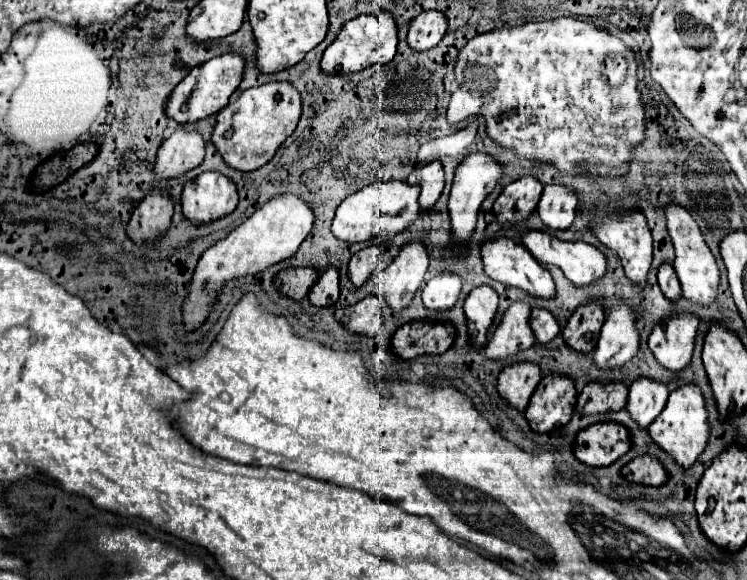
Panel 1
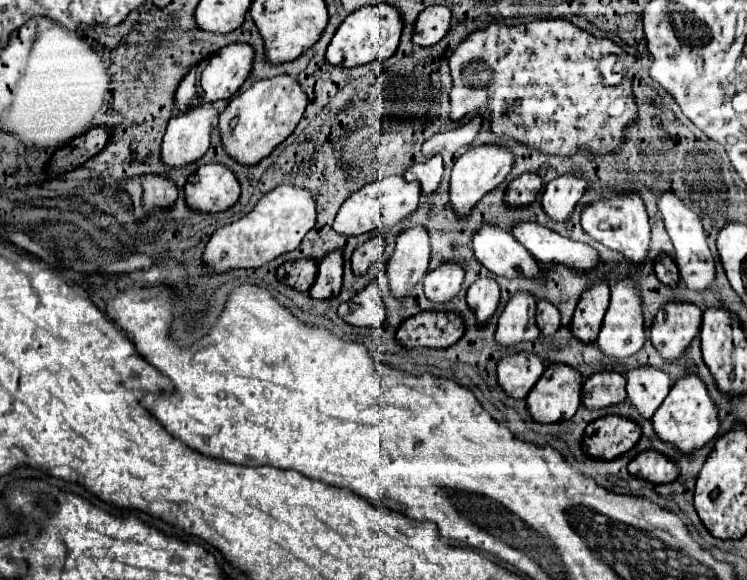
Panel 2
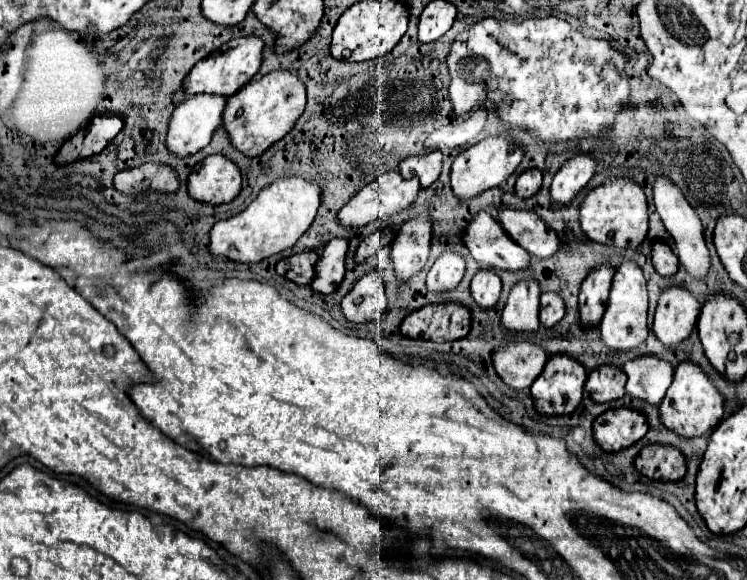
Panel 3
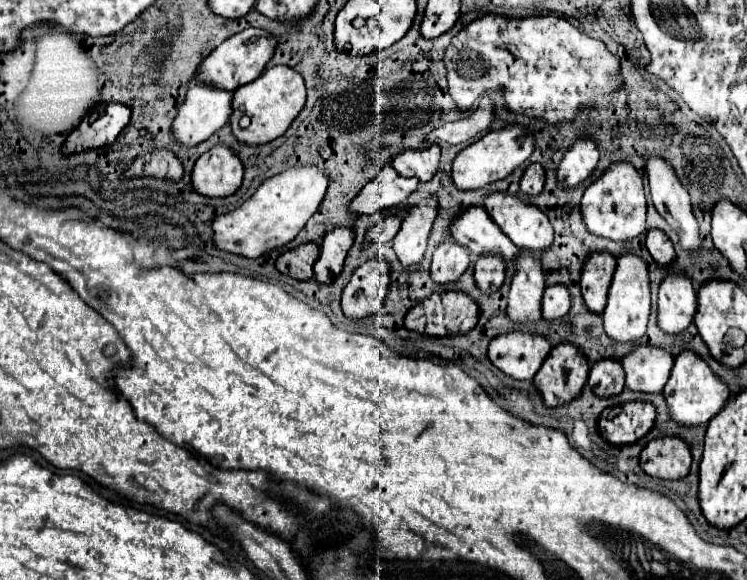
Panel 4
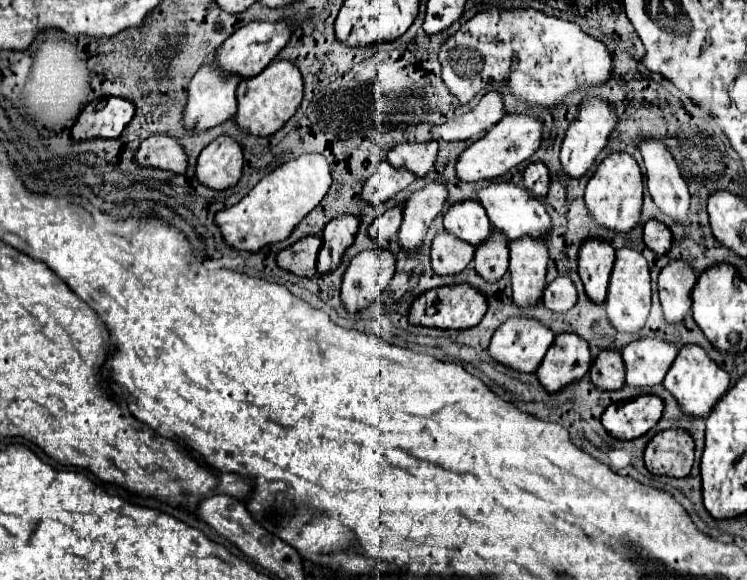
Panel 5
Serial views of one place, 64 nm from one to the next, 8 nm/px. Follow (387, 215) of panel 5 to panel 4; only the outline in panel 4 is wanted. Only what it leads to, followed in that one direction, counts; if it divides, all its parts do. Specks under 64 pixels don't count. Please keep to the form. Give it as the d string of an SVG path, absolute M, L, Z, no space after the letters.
M390 214L382 222L378 222L372 230L368 230L366 246L370 246L370 244L384 244L384 242L392 240L398 230L400 230L400 218Z

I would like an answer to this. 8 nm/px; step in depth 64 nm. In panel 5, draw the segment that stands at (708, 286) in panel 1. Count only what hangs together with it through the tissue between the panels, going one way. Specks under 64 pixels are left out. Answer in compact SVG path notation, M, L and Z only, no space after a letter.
M648 138L638 142L638 150L646 164L646 184L656 206L674 220L688 220L688 186L666 144Z

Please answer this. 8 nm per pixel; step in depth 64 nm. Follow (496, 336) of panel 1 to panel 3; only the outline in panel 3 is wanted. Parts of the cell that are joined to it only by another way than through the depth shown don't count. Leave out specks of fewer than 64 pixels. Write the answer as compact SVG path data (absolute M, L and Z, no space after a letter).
M526 276L516 282L502 312L502 324L516 332L538 330L540 294L540 282L536 280L536 276Z

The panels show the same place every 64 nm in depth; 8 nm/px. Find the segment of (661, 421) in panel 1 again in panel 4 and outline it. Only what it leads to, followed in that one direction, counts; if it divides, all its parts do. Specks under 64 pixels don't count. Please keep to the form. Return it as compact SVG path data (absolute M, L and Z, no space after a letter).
M684 350L674 360L674 368L664 386L664 396L668 400L672 420L686 426L704 426L714 414L720 412L724 400L730 398L730 390L728 384L704 362L704 358L700 358L694 350Z

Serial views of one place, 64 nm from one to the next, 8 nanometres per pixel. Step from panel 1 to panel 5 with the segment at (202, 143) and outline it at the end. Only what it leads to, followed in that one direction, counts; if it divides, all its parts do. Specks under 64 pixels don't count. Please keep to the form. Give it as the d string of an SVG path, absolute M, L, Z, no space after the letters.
M210 54L204 62L204 66L194 74L190 86L188 86L188 102L184 108L184 126L206 130L212 126L222 124L224 120L232 118L236 114L236 86L242 78L238 74L226 74L220 70L216 62L216 54Z

